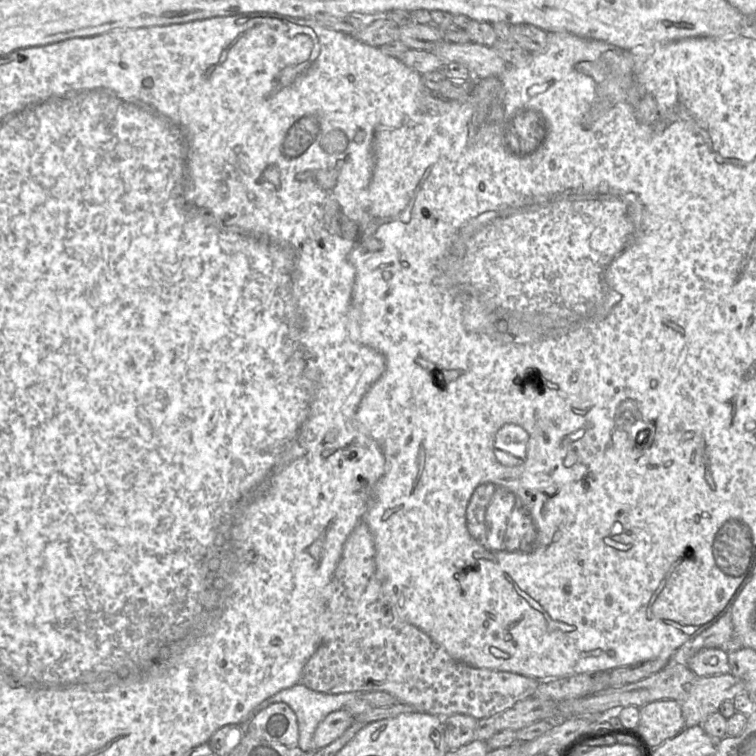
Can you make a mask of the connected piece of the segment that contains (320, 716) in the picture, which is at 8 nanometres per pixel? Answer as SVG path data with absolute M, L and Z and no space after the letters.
M297 683L265 699L255 708L253 716L273 703L286 703L297 717L298 747L308 752L312 751L312 739L318 724L330 713L342 710L348 703L361 699L363 693L368 692L325 694Z

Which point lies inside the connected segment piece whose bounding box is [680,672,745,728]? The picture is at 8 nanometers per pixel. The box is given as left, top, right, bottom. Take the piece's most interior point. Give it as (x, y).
(706, 694)

